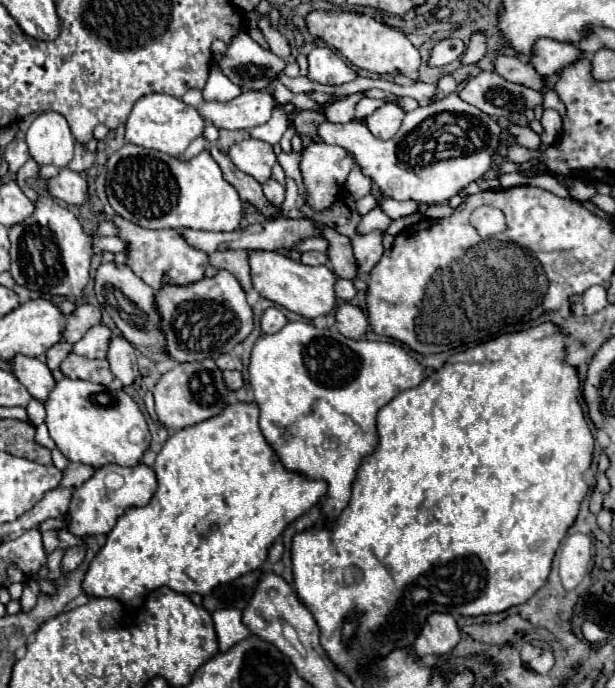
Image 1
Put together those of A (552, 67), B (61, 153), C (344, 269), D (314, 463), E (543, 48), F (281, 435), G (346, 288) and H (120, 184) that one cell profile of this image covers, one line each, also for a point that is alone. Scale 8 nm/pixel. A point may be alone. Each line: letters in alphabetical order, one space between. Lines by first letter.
A E
B
C
D F
G
H

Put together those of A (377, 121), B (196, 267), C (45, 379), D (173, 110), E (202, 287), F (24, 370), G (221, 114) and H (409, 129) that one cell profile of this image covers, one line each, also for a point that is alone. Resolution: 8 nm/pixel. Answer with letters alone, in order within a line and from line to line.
A
B
C F
D
E
G
H

